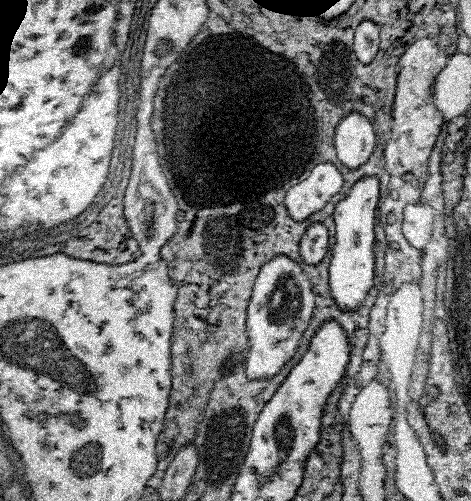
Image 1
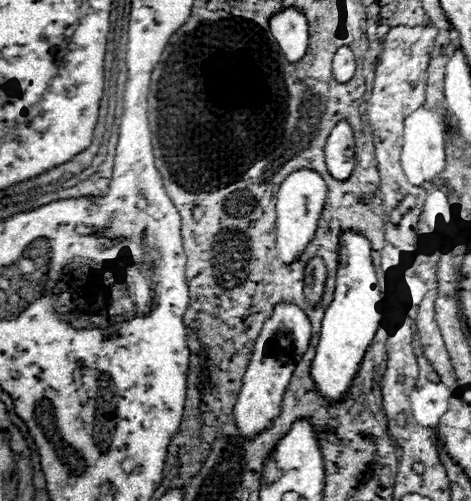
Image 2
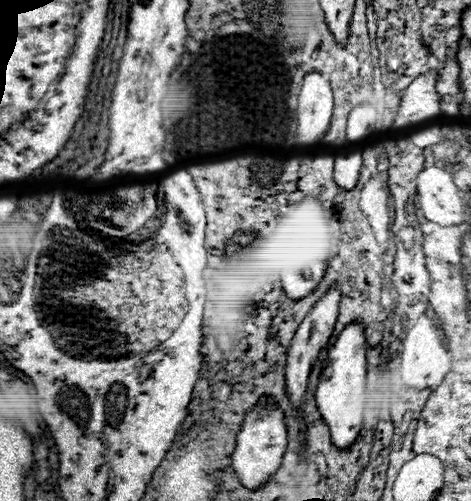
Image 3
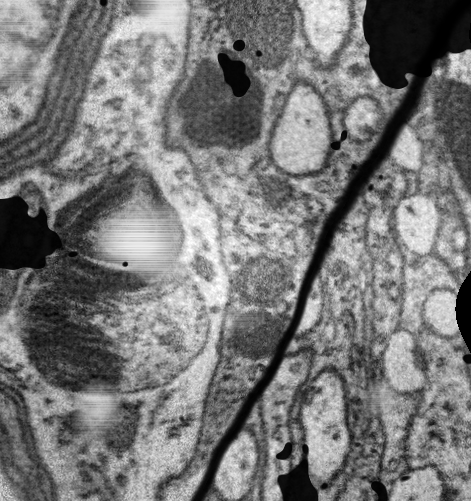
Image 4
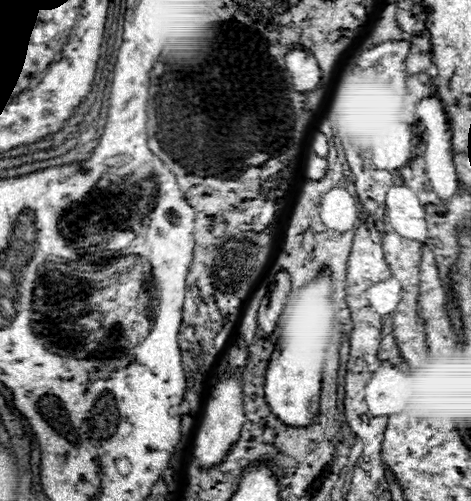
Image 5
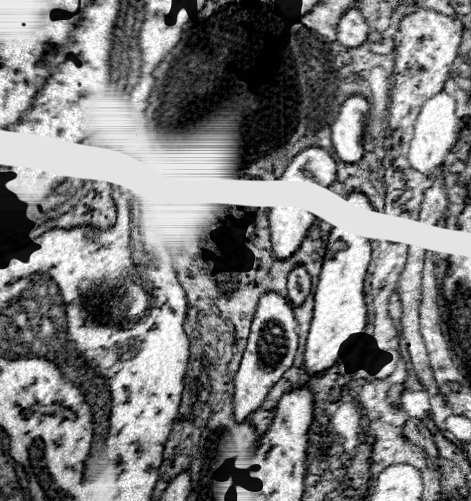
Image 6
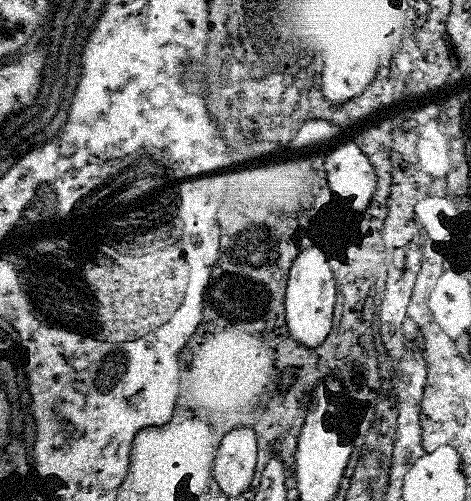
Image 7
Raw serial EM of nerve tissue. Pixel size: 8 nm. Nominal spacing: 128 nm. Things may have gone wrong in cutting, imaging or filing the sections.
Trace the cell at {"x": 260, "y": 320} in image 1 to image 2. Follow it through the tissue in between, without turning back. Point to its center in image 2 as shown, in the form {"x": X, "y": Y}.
{"x": 286, "y": 335}

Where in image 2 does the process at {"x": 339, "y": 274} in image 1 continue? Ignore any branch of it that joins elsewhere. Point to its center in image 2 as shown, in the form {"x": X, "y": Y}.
{"x": 356, "y": 312}

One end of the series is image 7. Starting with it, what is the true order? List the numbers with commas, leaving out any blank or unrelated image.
7, 4, 3, 5, 2, 6, 1

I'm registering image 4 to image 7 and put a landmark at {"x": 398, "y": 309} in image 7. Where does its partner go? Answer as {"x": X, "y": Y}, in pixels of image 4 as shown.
{"x": 390, "y": 328}

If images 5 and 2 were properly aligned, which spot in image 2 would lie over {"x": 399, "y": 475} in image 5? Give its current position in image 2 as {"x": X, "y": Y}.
{"x": 455, "y": 478}

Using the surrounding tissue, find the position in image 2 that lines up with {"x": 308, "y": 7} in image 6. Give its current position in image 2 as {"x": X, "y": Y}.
{"x": 298, "y": 32}

